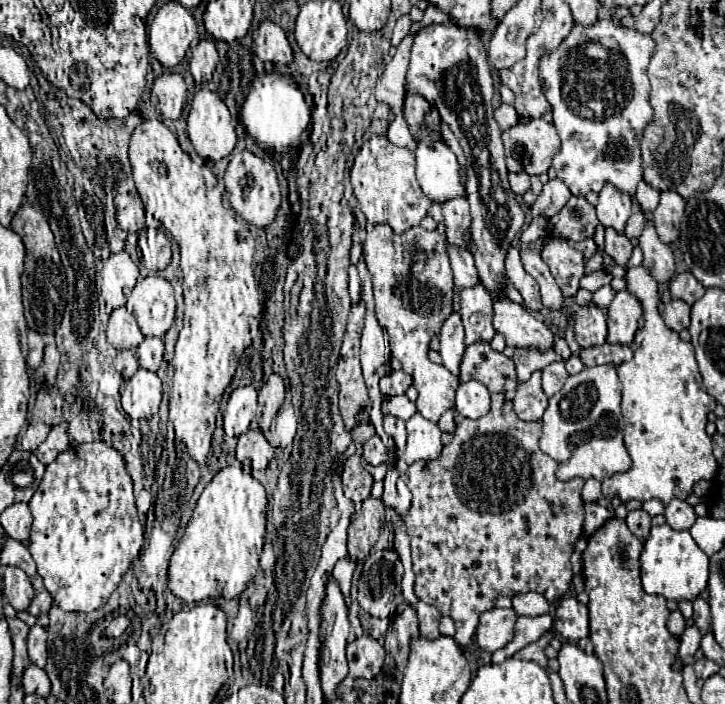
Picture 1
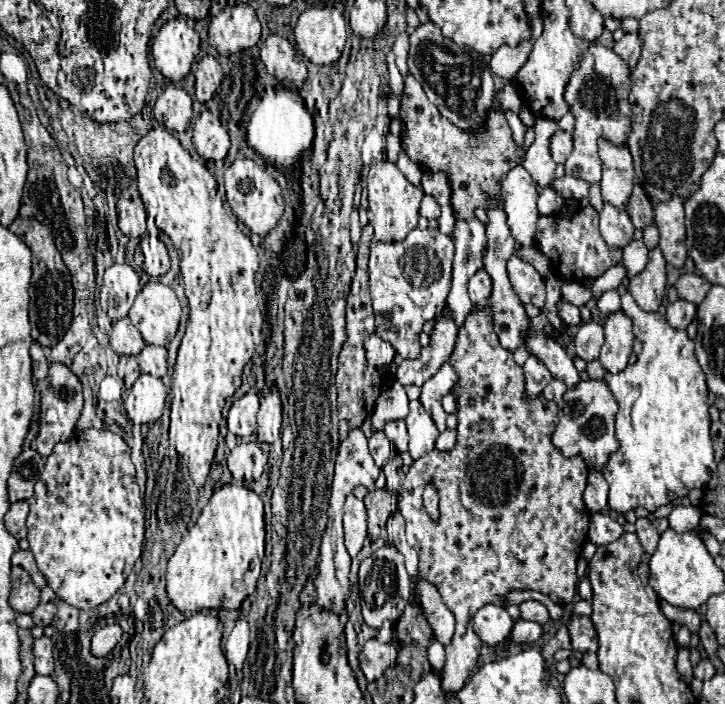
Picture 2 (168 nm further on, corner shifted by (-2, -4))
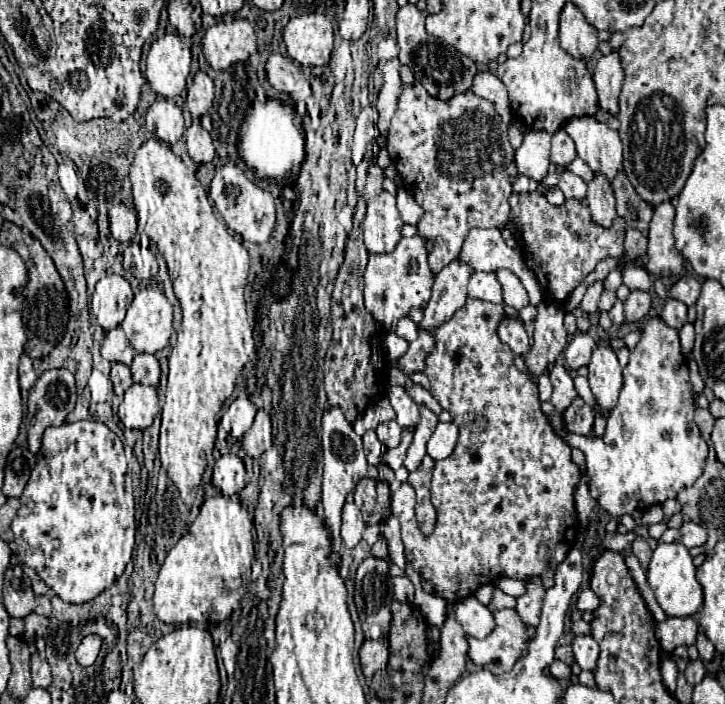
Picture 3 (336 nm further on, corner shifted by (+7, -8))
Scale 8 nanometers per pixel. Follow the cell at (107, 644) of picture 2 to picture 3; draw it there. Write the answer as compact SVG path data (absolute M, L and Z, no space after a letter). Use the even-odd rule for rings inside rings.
M96 634L86 636L86 638L80 642L78 650L76 650L76 660L78 660L78 664L82 664L82 666L92 666L94 660L96 660L96 656L98 656L98 652L100 652L100 646L102 646L102 638L100 638L100 636L96 636Z

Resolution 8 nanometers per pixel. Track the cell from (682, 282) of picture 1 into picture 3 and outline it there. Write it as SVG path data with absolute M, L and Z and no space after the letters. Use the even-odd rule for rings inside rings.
M682 276L670 290L670 296L684 302L686 306L694 306L698 296L700 296L700 288L702 288L702 282L694 276Z

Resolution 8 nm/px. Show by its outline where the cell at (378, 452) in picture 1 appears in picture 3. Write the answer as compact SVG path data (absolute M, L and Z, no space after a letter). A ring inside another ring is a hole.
M370 430L362 436L364 440L364 452L366 452L366 458L368 458L368 464L374 464L378 466L382 456L384 456L384 444L380 444L380 440L376 438L376 432Z

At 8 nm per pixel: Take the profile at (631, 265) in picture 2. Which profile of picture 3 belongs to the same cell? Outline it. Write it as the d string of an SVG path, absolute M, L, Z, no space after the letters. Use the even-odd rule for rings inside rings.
M622 264L622 266L624 266L624 270L622 270L624 284L630 290L642 290L642 292L650 290L650 286L652 286L650 274L642 266L626 266L626 264Z

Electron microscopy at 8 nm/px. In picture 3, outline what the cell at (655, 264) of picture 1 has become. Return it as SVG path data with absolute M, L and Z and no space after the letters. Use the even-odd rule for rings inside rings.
M632 292L624 304L624 314L626 314L626 324L640 322L646 318L650 310L650 294L648 292Z

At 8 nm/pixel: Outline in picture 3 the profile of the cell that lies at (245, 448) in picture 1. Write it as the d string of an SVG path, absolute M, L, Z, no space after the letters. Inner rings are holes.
M228 454L216 460L214 474L212 474L212 484L224 494L232 496L240 492L246 485L248 479L245 465L236 454Z

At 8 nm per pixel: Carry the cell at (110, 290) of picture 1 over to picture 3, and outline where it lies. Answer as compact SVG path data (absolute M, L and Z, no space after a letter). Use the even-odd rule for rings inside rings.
M106 274L92 294L92 314L96 316L98 324L108 332L110 328L116 328L124 316L128 306L132 304L132 288L126 278L118 274Z

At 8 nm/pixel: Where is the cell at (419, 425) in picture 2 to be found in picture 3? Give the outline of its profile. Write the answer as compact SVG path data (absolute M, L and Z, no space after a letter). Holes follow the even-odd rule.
M392 386L392 390L390 390L390 404L392 404L392 408L398 414L396 422L402 428L418 424L418 420L420 420L418 404L408 396L408 392L406 392L404 386Z

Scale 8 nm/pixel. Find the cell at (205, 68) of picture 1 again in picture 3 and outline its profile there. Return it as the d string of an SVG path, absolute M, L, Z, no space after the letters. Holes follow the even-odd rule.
M196 72L192 86L188 88L188 100L186 106L192 112L192 118L198 120L202 118L214 102L214 82L206 72Z

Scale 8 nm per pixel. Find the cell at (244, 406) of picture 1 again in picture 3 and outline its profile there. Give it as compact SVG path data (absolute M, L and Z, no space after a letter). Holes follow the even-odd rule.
M240 394L222 416L220 425L234 438L242 438L242 434L252 426L254 416L256 406L248 400L246 394Z

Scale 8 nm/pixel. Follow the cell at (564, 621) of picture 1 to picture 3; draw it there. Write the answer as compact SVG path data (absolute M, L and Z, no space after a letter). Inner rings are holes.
M576 636L574 642L572 642L572 648L574 648L574 658L576 658L578 666L582 670L594 672L596 660L598 660L598 654L600 654L598 642L592 636Z

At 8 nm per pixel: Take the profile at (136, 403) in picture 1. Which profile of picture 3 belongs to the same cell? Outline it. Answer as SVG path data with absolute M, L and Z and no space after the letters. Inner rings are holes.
M132 384L126 390L124 400L120 404L120 422L124 424L124 428L144 430L152 424L158 410L160 410L160 406L158 406L156 388Z

